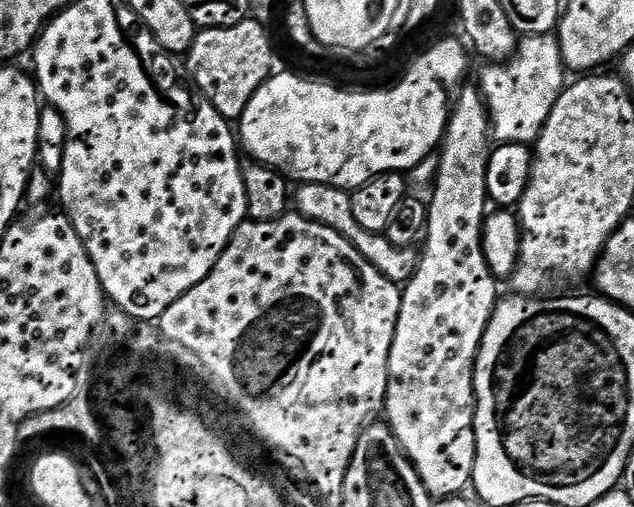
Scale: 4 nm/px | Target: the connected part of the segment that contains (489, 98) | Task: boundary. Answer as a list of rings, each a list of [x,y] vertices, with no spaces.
[[[555,35],[524,36],[511,60],[492,62],[480,76],[478,87],[492,117],[491,133],[505,144],[531,145],[540,136],[554,102],[564,93],[566,65]]]

